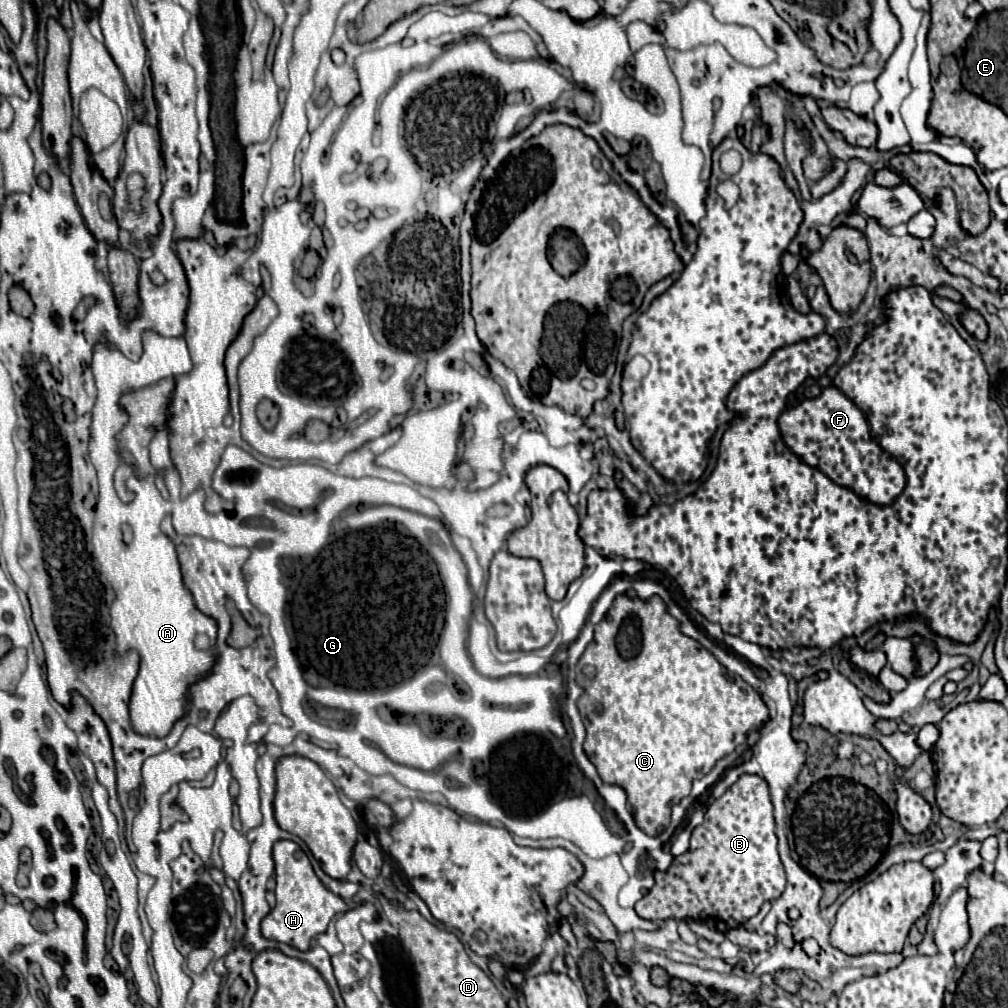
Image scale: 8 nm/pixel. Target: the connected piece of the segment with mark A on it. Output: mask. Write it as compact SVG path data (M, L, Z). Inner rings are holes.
M163 532L155 540L145 540L143 544L139 544L139 550L123 548L123 554L117 562L101 564L101 572L109 580L113 592L115 592L115 600L113 600L113 608L111 608L111 628L115 632L115 636L125 638L123 644L129 644L129 648L137 650L139 658L141 658L139 678L135 678L131 702L129 702L133 728L139 734L163 738L169 734L173 724L181 716L187 714L187 688L193 682L201 680L215 662L213 650L215 650L215 638L217 638L217 624L213 618L201 614L195 608L193 596L183 586L181 568L177 562L173 542ZM197 632L205 632L209 636L209 640L211 640L209 650L195 648Z

